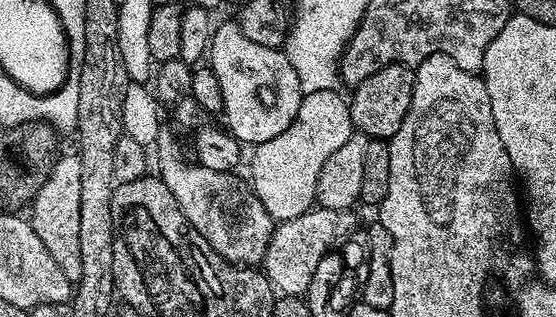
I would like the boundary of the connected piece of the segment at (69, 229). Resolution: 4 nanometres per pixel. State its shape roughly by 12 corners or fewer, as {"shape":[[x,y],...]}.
{"shape":[[60,156],[29,215],[53,261],[81,277],[81,163]]}

